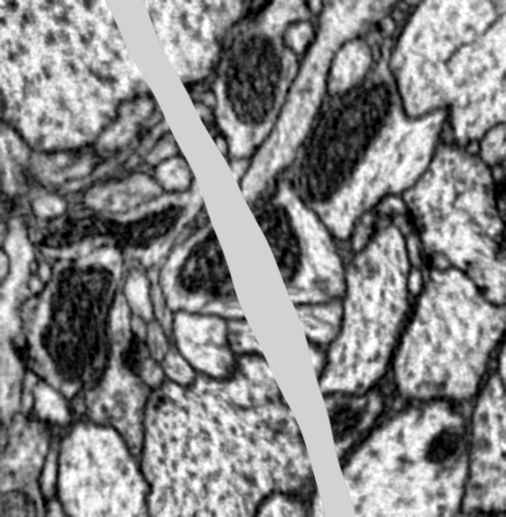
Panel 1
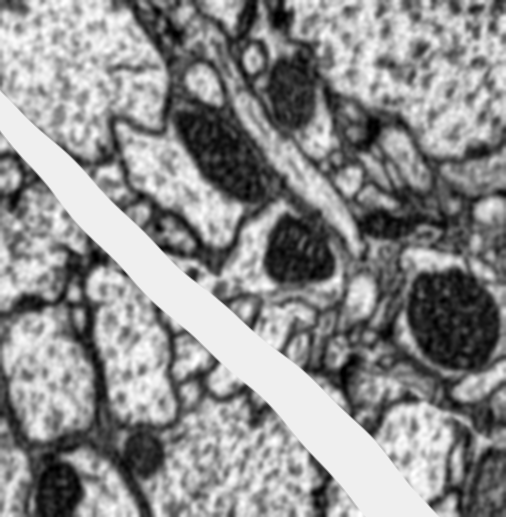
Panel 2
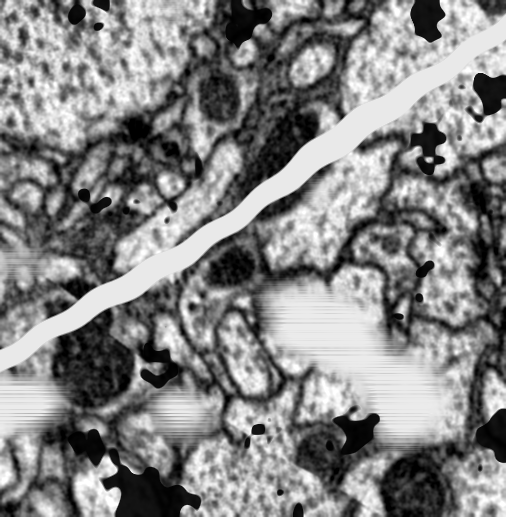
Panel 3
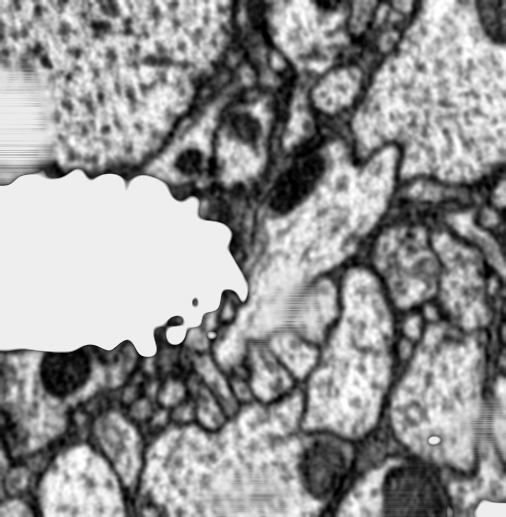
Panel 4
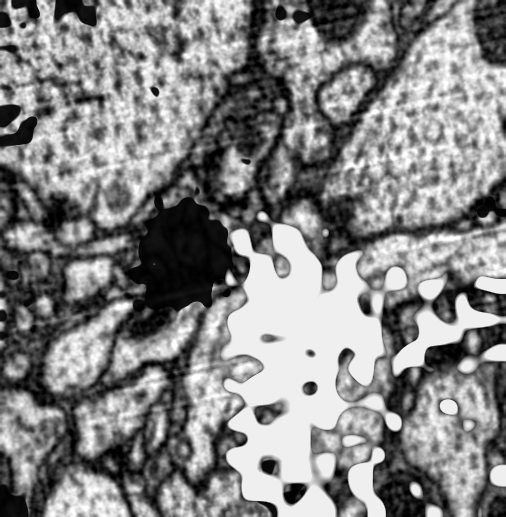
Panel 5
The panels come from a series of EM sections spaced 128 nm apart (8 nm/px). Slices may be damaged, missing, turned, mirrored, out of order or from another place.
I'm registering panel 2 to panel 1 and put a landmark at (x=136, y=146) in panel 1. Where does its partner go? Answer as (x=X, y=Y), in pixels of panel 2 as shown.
(x=381, y=141)

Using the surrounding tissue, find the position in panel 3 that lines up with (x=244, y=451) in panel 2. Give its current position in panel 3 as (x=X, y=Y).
(x=247, y=462)

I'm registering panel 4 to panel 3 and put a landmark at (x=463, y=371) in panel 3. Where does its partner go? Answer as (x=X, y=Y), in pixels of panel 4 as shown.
(x=468, y=365)

